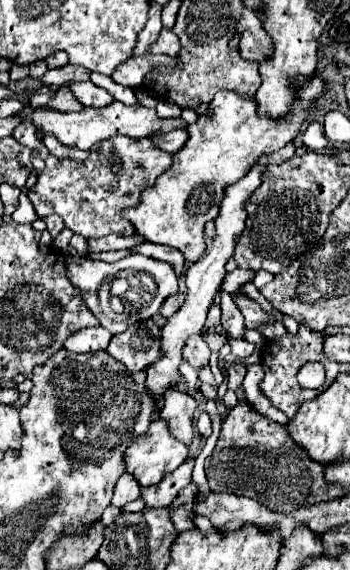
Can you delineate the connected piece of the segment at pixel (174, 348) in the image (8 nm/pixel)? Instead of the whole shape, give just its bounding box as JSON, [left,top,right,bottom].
[146,164,266,406]

